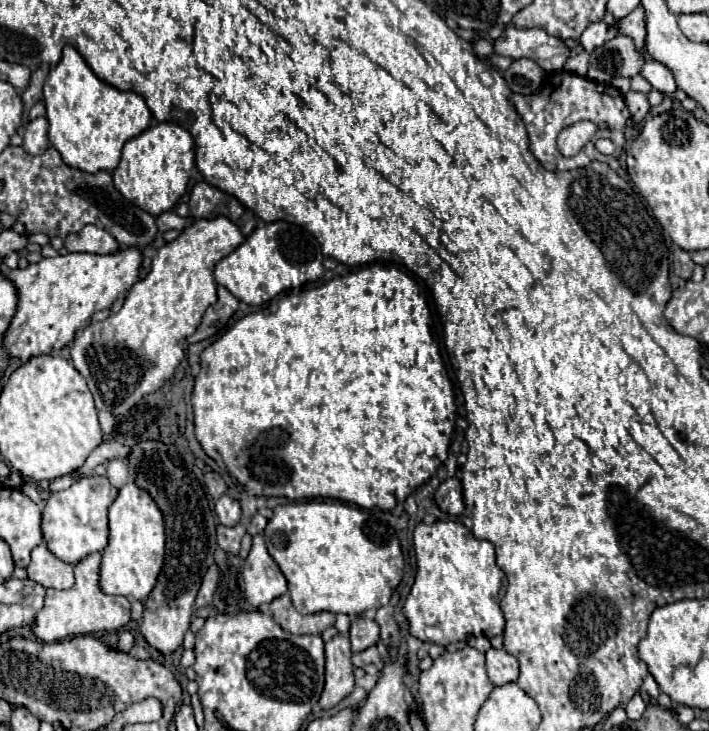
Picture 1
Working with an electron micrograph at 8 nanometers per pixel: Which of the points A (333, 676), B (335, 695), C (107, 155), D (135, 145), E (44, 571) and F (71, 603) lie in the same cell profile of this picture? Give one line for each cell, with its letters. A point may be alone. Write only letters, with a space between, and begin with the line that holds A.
A B
C
D
E
F

